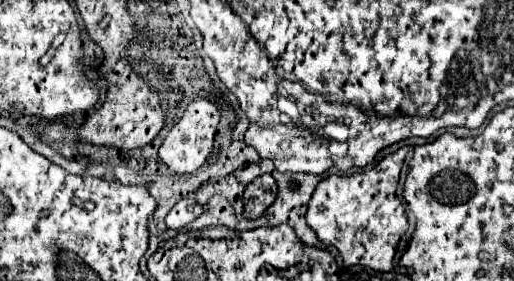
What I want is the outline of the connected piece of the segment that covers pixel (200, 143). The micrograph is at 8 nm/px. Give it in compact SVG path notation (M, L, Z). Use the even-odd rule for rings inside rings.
M197 97L193 103L187 105L183 117L167 133L163 145L159 147L159 157L167 163L167 167L173 173L183 175L183 173L197 171L207 161L207 157L213 149L213 137L217 131L217 123L219 123L219 109L211 101Z

